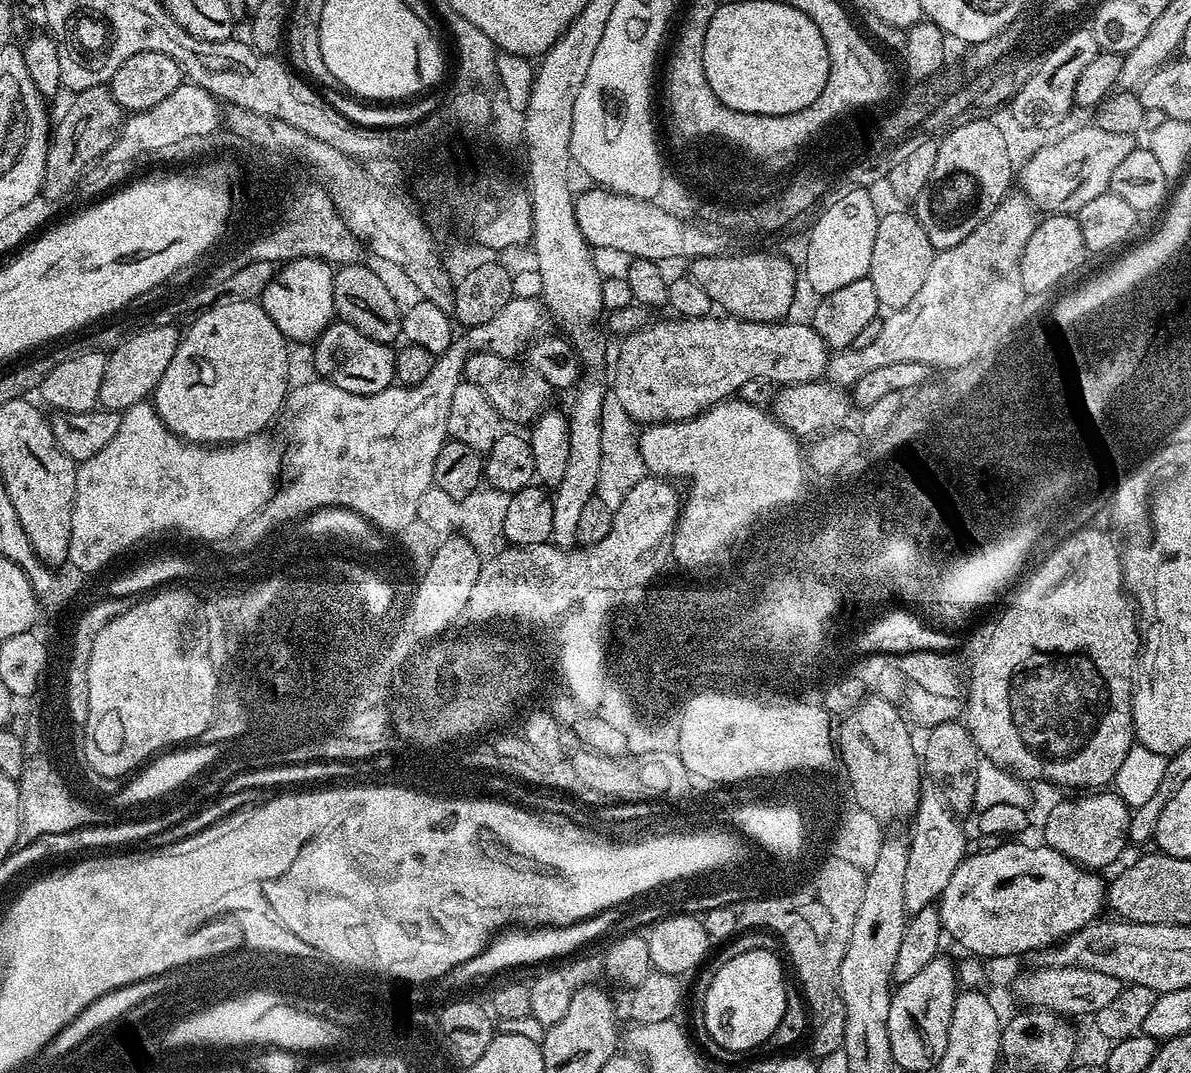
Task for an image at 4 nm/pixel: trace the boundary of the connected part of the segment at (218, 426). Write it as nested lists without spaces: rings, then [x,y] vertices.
[[[256,300],[240,302],[224,302],[211,306],[206,314],[187,325],[186,331],[181,335],[178,350],[174,352],[174,358],[170,358],[170,366],[166,366],[166,374],[162,374],[162,382],[158,382],[154,393],[154,407],[156,413],[162,418],[162,422],[174,435],[189,444],[203,444],[205,446],[223,446],[237,444],[239,440],[249,440],[252,436],[259,436],[265,431],[264,427],[275,418],[283,406],[284,400],[289,399],[290,385],[288,382],[288,350],[289,341],[284,339],[282,330],[274,326],[270,314],[266,314],[263,303]]]

